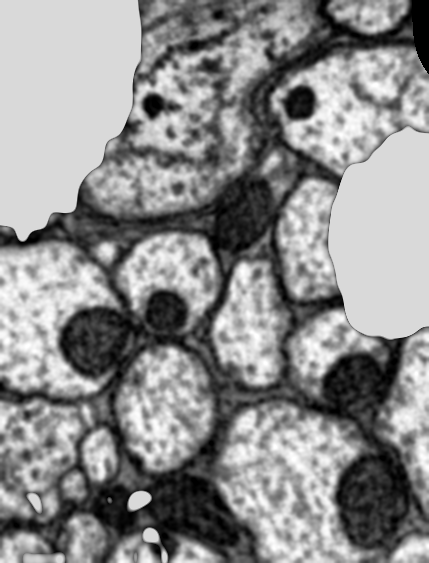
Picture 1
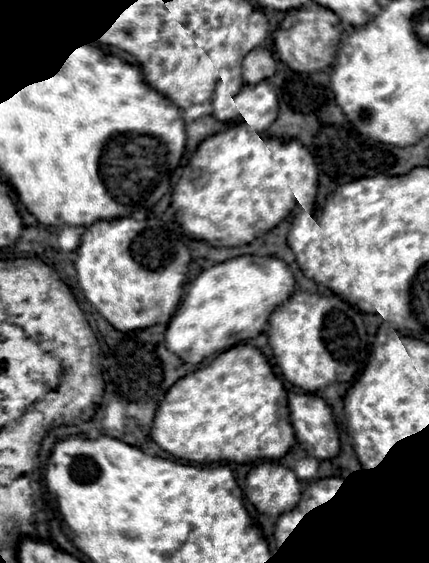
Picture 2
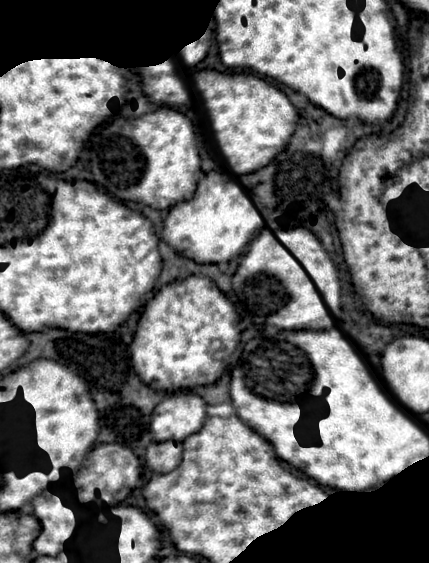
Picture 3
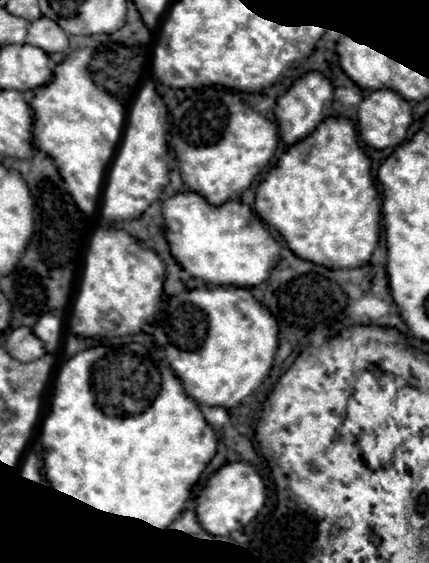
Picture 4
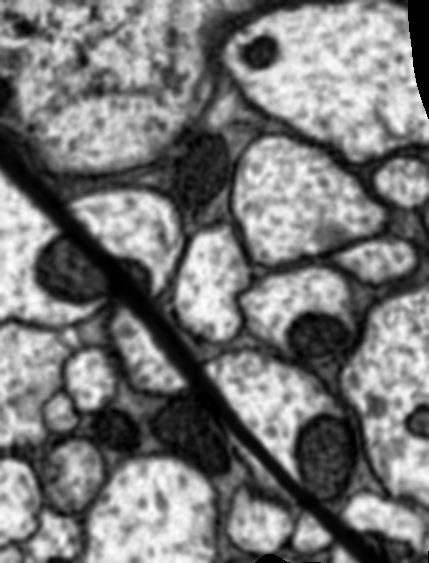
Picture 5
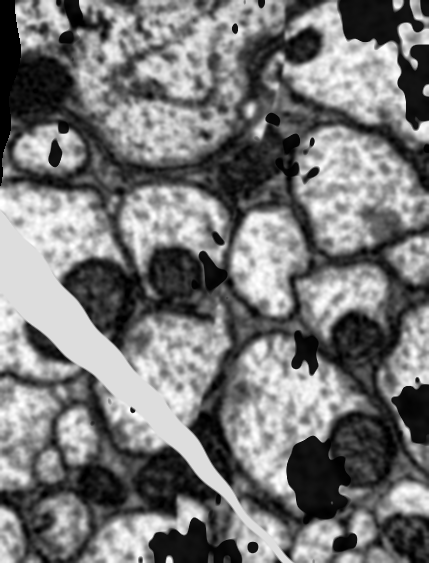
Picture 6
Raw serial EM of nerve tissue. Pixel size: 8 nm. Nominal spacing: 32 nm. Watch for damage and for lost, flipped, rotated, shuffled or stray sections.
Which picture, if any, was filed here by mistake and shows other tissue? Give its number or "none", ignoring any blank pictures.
none

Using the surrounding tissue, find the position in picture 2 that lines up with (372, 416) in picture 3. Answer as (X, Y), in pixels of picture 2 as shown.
(38, 125)

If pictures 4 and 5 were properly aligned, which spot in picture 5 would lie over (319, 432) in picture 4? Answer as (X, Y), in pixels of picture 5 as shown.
(87, 112)

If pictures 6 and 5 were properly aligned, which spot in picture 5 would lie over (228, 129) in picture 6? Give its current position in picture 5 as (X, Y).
(182, 115)

